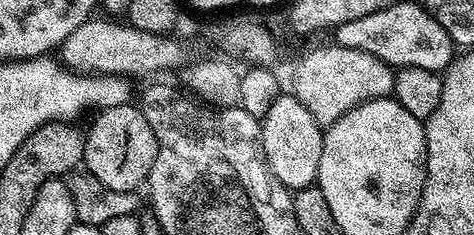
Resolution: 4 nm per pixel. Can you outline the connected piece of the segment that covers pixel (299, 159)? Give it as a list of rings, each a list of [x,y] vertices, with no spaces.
[[[282,95],[274,99],[270,111],[260,121],[260,138],[266,151],[266,163],[270,163],[270,171],[293,191],[305,189],[307,185],[317,184],[318,163],[322,163],[322,143],[324,129],[302,107],[302,103],[294,95]]]

